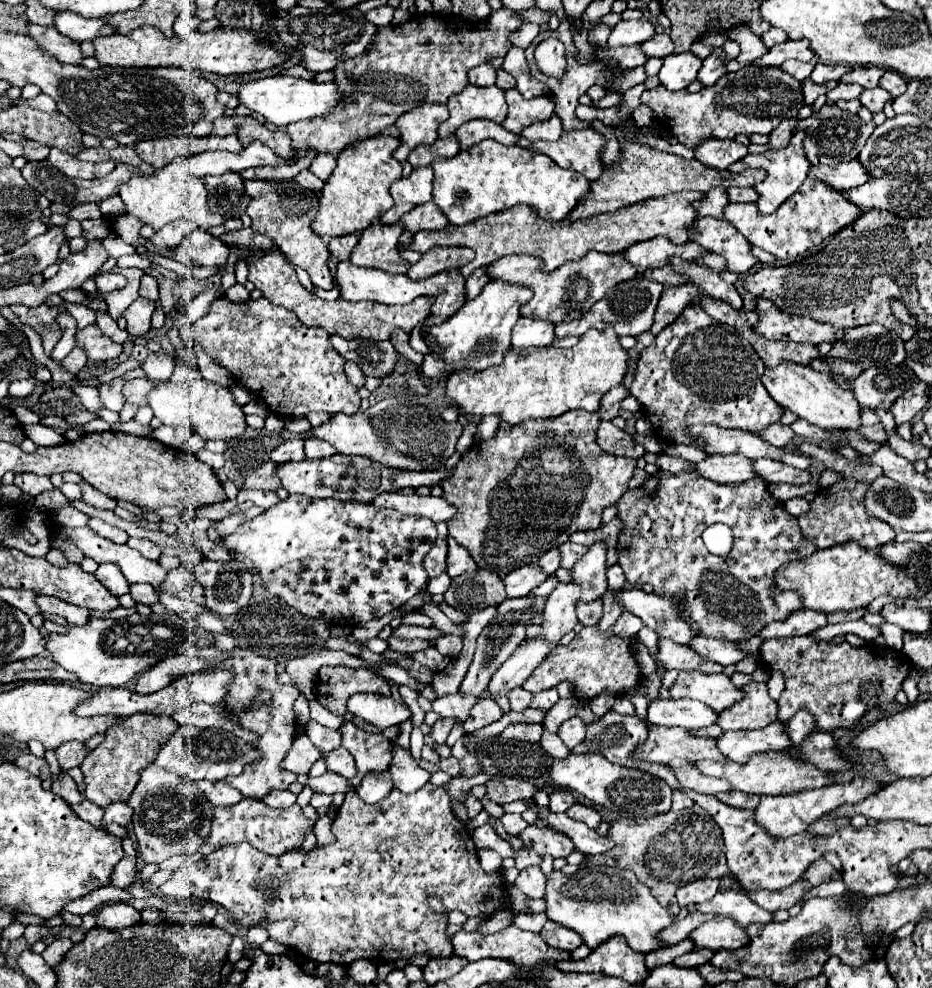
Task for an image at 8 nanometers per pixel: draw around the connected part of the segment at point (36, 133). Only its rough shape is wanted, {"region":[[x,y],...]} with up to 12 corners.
{"region":[[26,108],[26,138],[76,156],[80,128]]}

